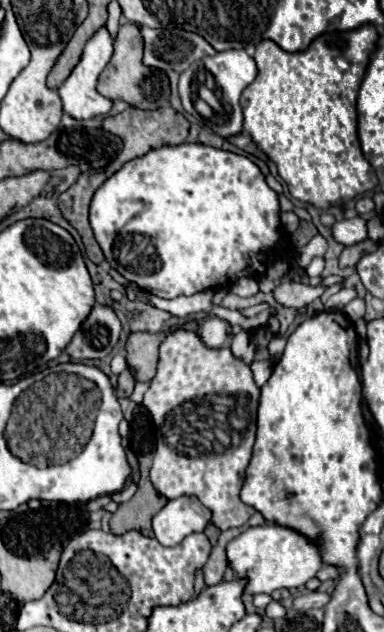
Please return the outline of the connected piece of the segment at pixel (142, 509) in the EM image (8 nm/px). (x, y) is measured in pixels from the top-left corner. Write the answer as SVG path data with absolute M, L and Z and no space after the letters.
M150 455L140 459L140 481L136 495L122 503L118 511L110 519L110 531L116 535L124 535L126 531L140 531L144 535L152 535L152 517L166 505L166 497L162 497L148 479L150 471Z

